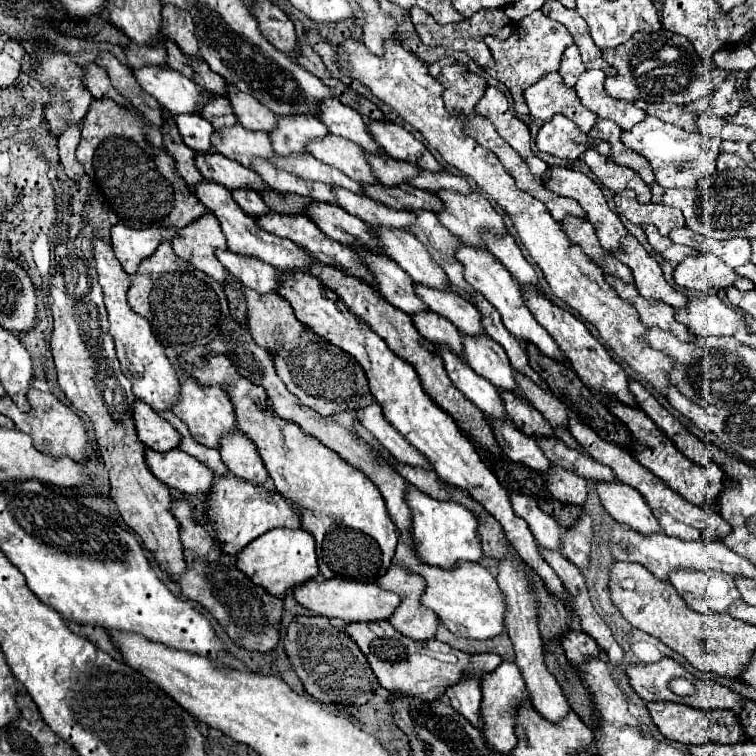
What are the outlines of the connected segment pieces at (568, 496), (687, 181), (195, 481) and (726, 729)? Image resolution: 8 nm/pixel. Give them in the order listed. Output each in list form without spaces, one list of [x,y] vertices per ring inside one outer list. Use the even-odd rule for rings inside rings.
[[[556,465],[546,475],[546,485],[558,501],[568,503],[568,505],[584,505],[584,501],[588,497],[586,481]]]
[[[646,117],[630,131],[622,131],[622,143],[640,155],[644,155],[656,175],[656,183],[662,187],[686,187],[694,189],[698,179],[716,171],[716,157],[720,153],[720,137],[704,137],[702,133],[688,133],[676,125],[668,125],[658,117]]]
[[[172,449],[166,453],[146,451],[146,463],[150,471],[166,483],[170,489],[190,493],[190,495],[210,495],[214,471],[200,463],[196,457],[184,453],[182,449]]]
[[[664,701],[648,703],[648,709],[660,733],[670,741],[678,741],[684,745],[700,745],[706,741],[738,743],[746,739],[742,723],[734,711],[696,711],[694,707],[684,707],[676,703],[664,703]]]

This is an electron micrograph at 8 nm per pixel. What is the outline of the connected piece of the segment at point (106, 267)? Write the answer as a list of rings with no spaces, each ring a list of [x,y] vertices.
[[[98,229],[92,235],[92,249],[94,249],[94,261],[96,261],[96,271],[98,271],[98,281],[104,291],[104,303],[108,311],[108,321],[110,329],[108,333],[112,335],[116,343],[116,353],[122,365],[124,375],[128,375],[132,383],[132,393],[136,399],[148,403],[154,407],[154,411],[164,411],[166,407],[172,407],[180,387],[178,387],[178,373],[172,369],[172,363],[168,361],[164,347],[156,341],[150,323],[134,313],[126,301],[126,291],[130,287],[130,275],[120,267],[120,261],[114,257],[114,251],[108,243],[102,241],[98,235]]]

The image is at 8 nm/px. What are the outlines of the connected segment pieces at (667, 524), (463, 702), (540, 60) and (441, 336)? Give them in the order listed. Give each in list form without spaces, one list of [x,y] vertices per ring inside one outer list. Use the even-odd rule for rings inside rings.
[[[570,413],[570,433],[576,437],[576,441],[580,445],[584,445],[584,449],[602,465],[608,465],[618,481],[634,487],[644,499],[646,503],[650,505],[652,513],[656,515],[656,519],[662,523],[662,529],[666,535],[672,535],[672,537],[678,537],[682,541],[696,541],[696,539],[716,539],[720,541],[722,537],[730,535],[732,533],[732,527],[728,521],[722,519],[722,515],[716,511],[716,509],[710,509],[710,507],[698,507],[698,505],[692,505],[688,503],[684,497],[680,497],[676,491],[672,491],[668,485],[664,485],[656,475],[652,475],[644,465],[640,465],[628,451],[616,447],[614,443],[608,443],[604,439],[600,439],[590,427],[584,427],[584,423],[580,423],[576,419],[576,415]]]
[[[470,679],[468,683],[460,683],[456,687],[450,687],[446,691],[450,697],[452,707],[468,719],[476,729],[484,731],[484,721],[480,717],[480,703],[482,703],[482,693],[480,693],[480,683],[478,679]]]
[[[536,11],[528,17],[524,17],[522,21],[518,21],[514,25],[514,33],[506,41],[496,41],[492,37],[486,37],[484,41],[490,47],[492,57],[496,61],[494,67],[490,67],[486,71],[490,77],[498,79],[500,83],[504,83],[508,87],[508,91],[512,93],[512,99],[514,99],[514,109],[520,115],[528,113],[526,101],[522,97],[524,89],[530,87],[532,83],[536,83],[540,79],[540,75],[558,71],[564,49],[574,43],[572,35],[568,35],[568,29],[564,29],[564,25],[548,19],[542,11]]]
[[[436,313],[432,315],[412,315],[412,321],[416,323],[416,329],[420,335],[424,335],[430,343],[452,347],[452,353],[456,353],[460,359],[464,359],[464,339],[448,319],[438,317]]]

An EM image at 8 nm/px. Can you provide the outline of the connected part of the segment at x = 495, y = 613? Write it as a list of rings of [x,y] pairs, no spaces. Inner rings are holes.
[[[416,563],[410,569],[412,573],[418,573],[426,579],[422,603],[430,607],[454,635],[484,641],[504,633],[504,591],[498,587],[488,569],[484,569],[480,563],[464,563],[464,567],[456,567],[456,571],[444,571],[442,567],[432,567],[424,563]]]

